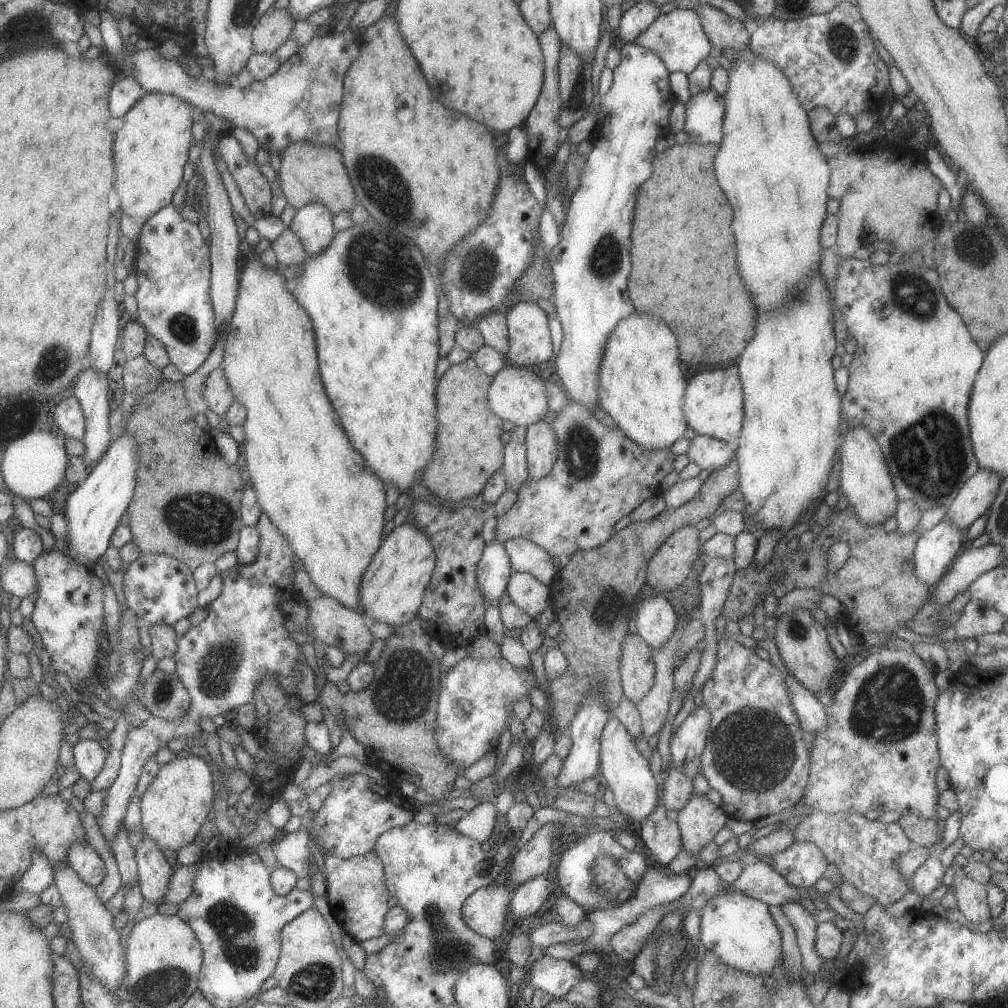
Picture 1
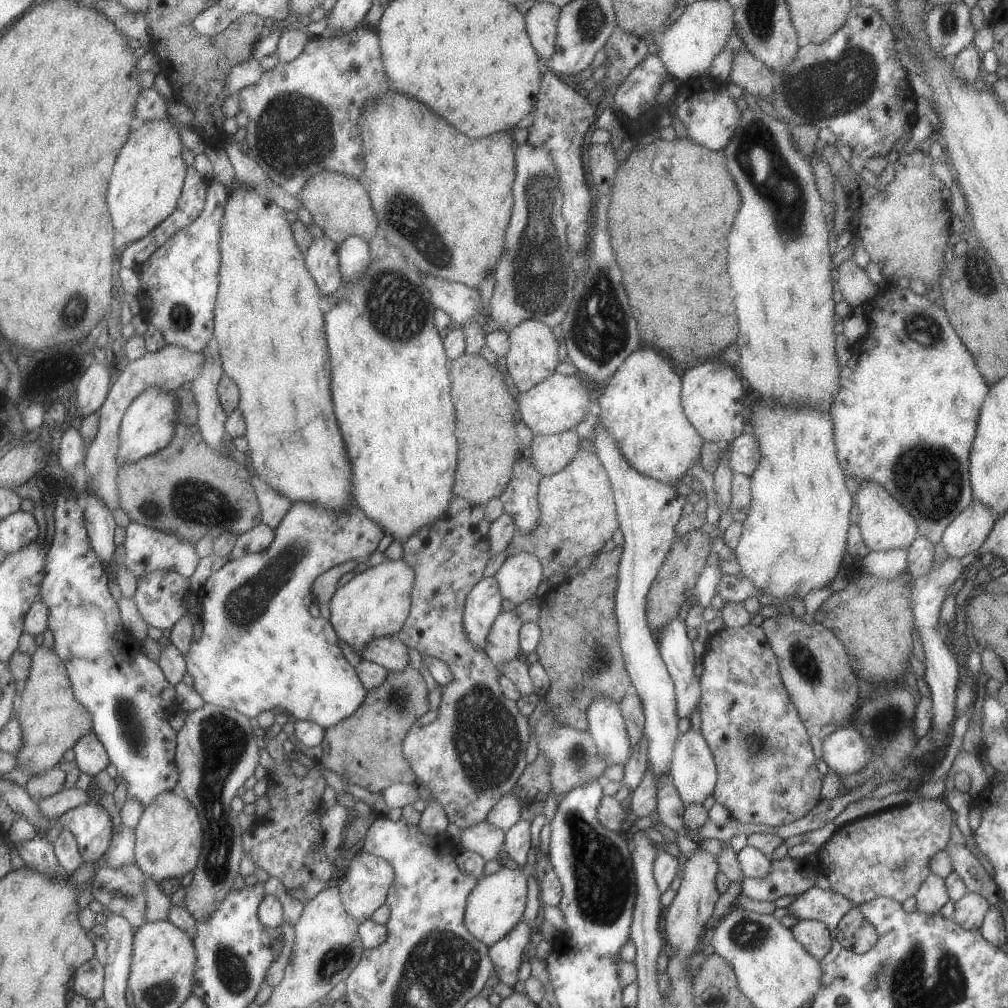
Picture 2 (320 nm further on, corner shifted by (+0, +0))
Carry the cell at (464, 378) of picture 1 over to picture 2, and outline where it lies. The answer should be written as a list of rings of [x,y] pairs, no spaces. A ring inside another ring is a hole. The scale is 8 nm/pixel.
[[[478,353],[460,354],[448,362],[450,372],[450,395],[455,410],[455,426],[457,426],[458,461],[456,462],[456,475],[454,476],[452,494],[467,502],[483,506],[489,499],[498,498],[509,482],[513,461],[519,443],[515,435],[515,420],[513,414],[515,404],[511,399],[509,390],[503,382],[502,373],[495,364],[485,361]]]

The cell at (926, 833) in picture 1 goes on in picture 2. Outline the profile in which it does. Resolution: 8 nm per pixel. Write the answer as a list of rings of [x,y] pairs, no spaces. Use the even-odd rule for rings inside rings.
[[[949,843],[947,850],[950,854],[952,870],[962,878],[966,889],[985,897],[989,906],[999,908],[1001,898],[997,885],[992,877],[981,867],[970,849],[965,845]]]

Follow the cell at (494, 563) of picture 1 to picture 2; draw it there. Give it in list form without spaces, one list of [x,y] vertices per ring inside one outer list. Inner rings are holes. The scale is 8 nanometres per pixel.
[[[494,576],[482,577],[467,594],[462,614],[466,639],[479,650],[484,650],[491,625],[501,612],[501,600]]]

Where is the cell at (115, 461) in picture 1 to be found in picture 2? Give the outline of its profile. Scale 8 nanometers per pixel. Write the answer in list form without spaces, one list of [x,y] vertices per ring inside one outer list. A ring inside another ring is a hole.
[[[150,386],[143,389],[125,409],[118,430],[119,446],[116,463],[133,462],[166,447],[174,435],[175,413],[181,392],[171,392]]]

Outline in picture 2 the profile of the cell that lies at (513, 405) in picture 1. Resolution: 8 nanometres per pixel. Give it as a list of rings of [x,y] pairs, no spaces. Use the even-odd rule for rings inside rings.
[[[553,373],[546,379],[519,394],[515,406],[520,419],[532,430],[533,435],[550,435],[575,430],[584,415],[595,411],[598,393],[585,378]]]

